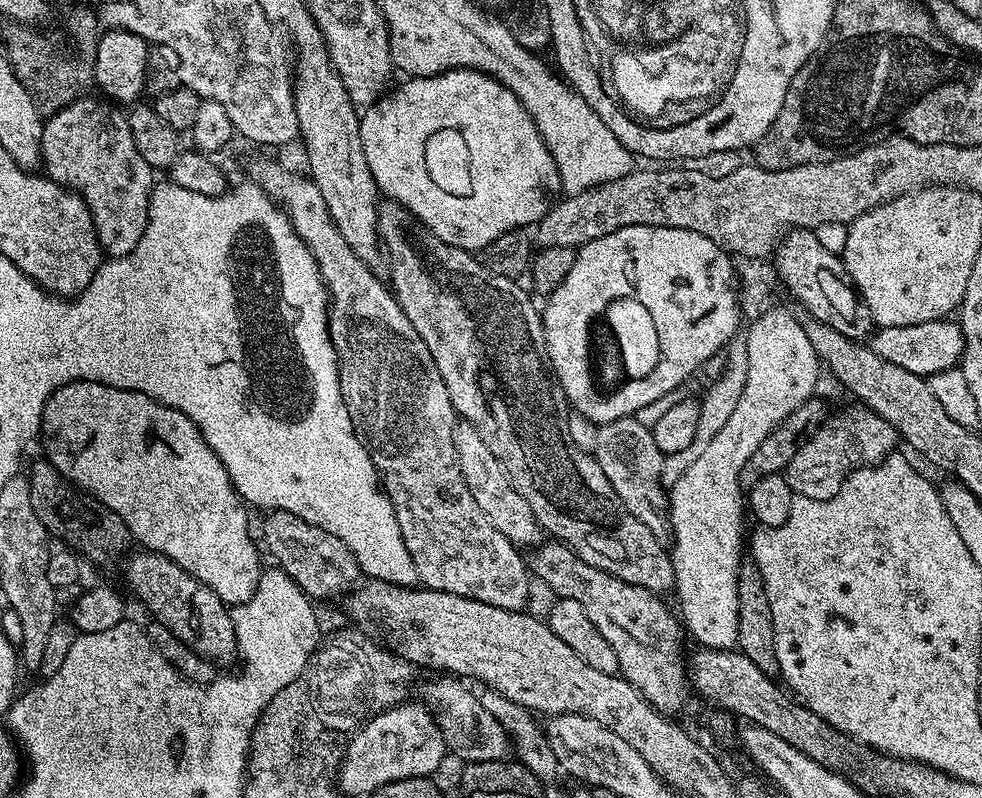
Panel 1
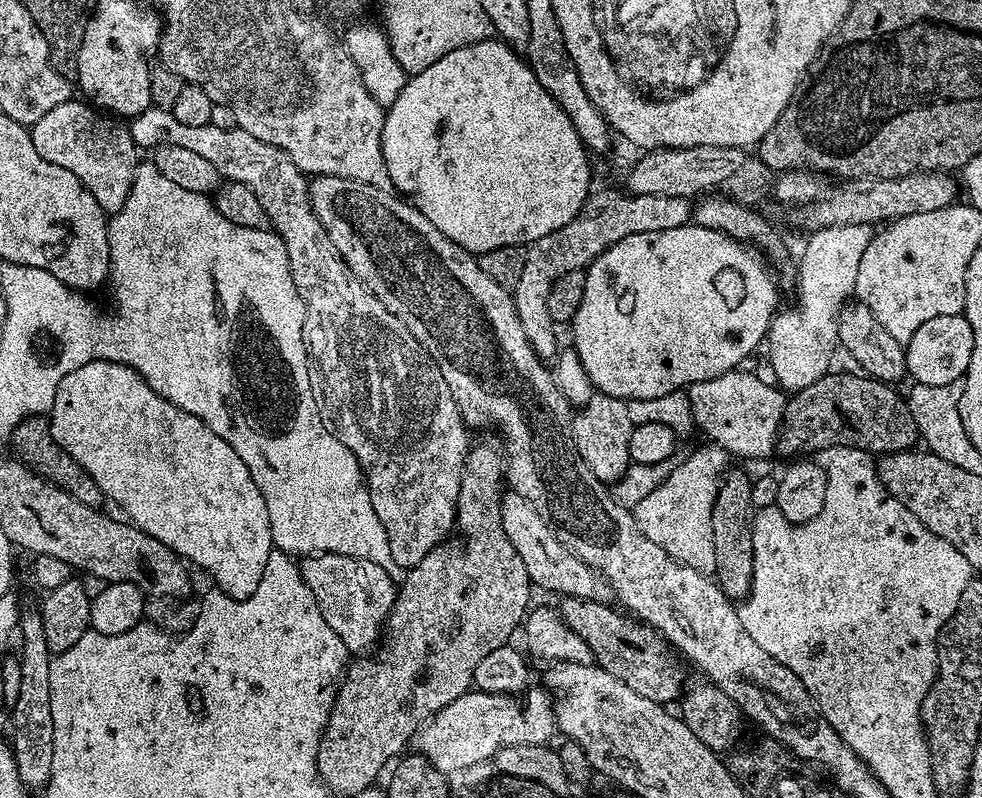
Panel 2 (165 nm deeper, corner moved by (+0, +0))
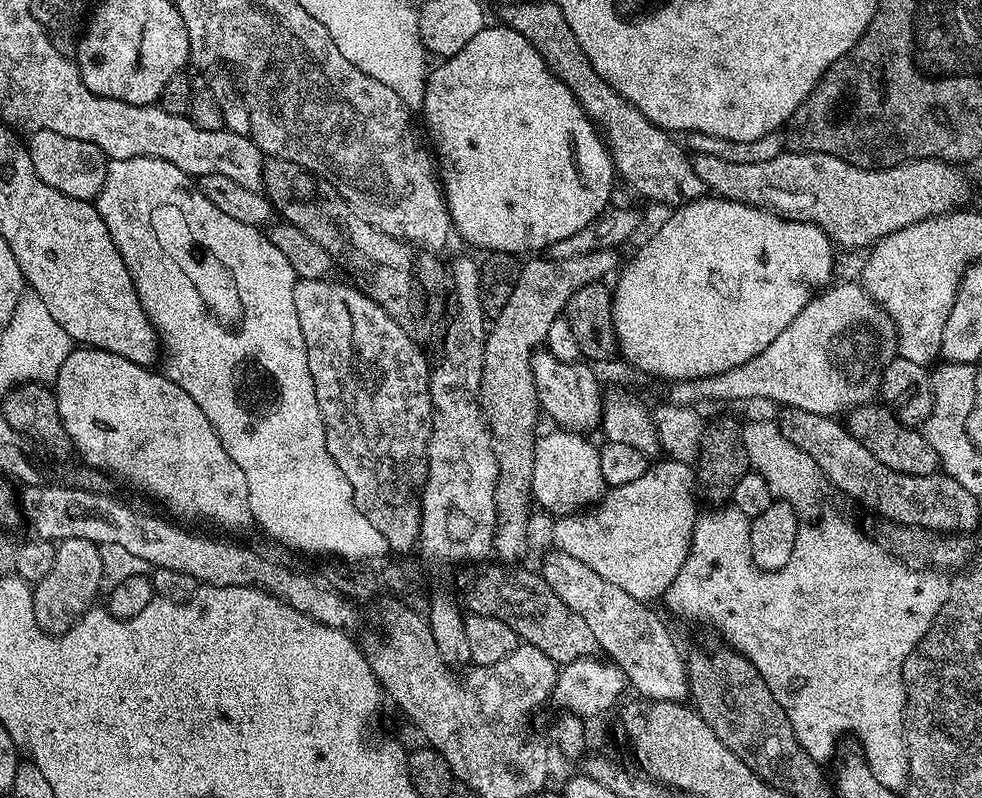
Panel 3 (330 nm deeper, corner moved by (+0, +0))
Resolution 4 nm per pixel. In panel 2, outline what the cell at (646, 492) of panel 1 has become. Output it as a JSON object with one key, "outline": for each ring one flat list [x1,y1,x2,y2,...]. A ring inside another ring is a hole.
{"outline":[[596,392,592,395,590,402,583,405,572,417,572,445,575,446,582,462,590,466,594,478,598,478,605,486,611,486,617,480,621,480,632,464,628,443,633,427,634,422,630,418,627,403,607,396,605,392]]}

